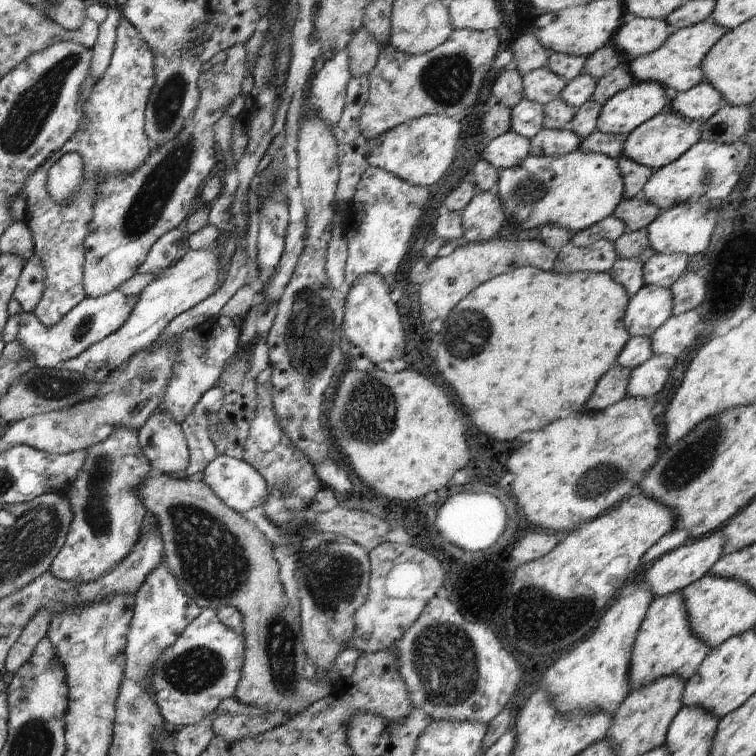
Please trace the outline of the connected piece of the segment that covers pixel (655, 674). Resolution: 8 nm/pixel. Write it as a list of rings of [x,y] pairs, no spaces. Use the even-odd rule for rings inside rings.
[[[681,591],[653,599],[631,650],[628,675],[630,691],[670,675],[686,682],[694,676],[710,649],[703,640],[691,632]]]

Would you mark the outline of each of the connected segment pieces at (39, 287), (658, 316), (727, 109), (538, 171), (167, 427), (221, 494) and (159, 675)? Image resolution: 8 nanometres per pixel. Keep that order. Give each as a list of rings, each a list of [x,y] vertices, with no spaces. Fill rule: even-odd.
[[[34,252],[26,260],[13,297],[20,303],[24,313],[32,313],[45,289],[45,270],[39,256]]]
[[[644,285],[628,301],[623,323],[631,337],[650,337],[673,312],[670,289]]]
[[[727,104],[703,123],[701,140],[730,144],[746,135],[750,124],[752,114],[749,105],[735,107]]]
[[[580,150],[558,157],[539,157],[528,155],[520,166],[499,171],[497,195],[501,198],[507,216],[521,229],[530,230],[544,225],[556,225],[577,233],[583,231],[606,217],[612,216],[614,209],[623,199],[623,178],[617,159],[602,153],[587,153]]]
[[[159,409],[149,416],[139,430],[138,444],[153,473],[185,477],[189,463],[187,441],[180,424],[168,411]]]
[[[218,455],[202,471],[204,481],[228,508],[243,512],[263,506],[269,497],[268,483],[246,461]]]
[[[204,609],[183,631],[178,640],[161,652],[153,666],[150,687],[157,702],[160,714],[165,722],[176,726],[193,725],[202,722],[224,698],[234,698],[234,693],[241,677],[241,668],[244,664],[245,642],[243,634],[238,634],[226,628],[217,617],[216,610]]]

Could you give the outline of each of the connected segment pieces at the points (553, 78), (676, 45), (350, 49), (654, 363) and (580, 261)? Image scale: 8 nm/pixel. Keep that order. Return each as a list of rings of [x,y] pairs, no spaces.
[[[547,66],[523,75],[523,96],[529,101],[545,105],[561,96],[568,79],[554,74]]]
[[[711,19],[677,30],[658,50],[627,61],[631,75],[638,83],[655,82],[664,87],[674,88],[678,93],[686,92],[702,81],[706,81],[701,62],[729,30],[729,28],[717,25]]]
[[[362,24],[347,44],[346,51],[350,60],[349,71],[351,76],[368,76],[369,72],[376,66],[380,46],[377,45],[375,38]]]
[[[666,355],[652,356],[644,364],[631,369],[627,396],[646,399],[655,396],[664,388],[674,368],[676,358]]]
[[[600,239],[585,247],[574,246],[571,242],[560,249],[553,270],[556,273],[577,273],[592,271],[607,273],[618,259],[614,243]]]

